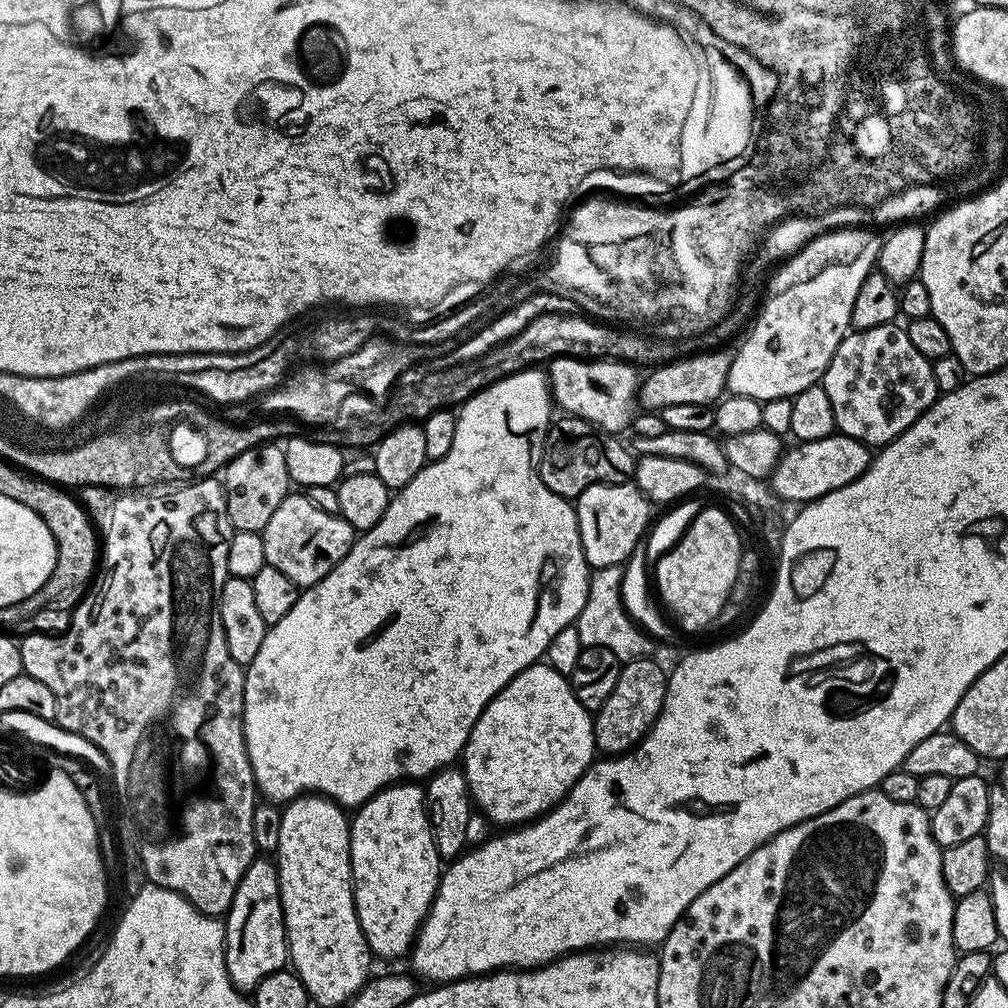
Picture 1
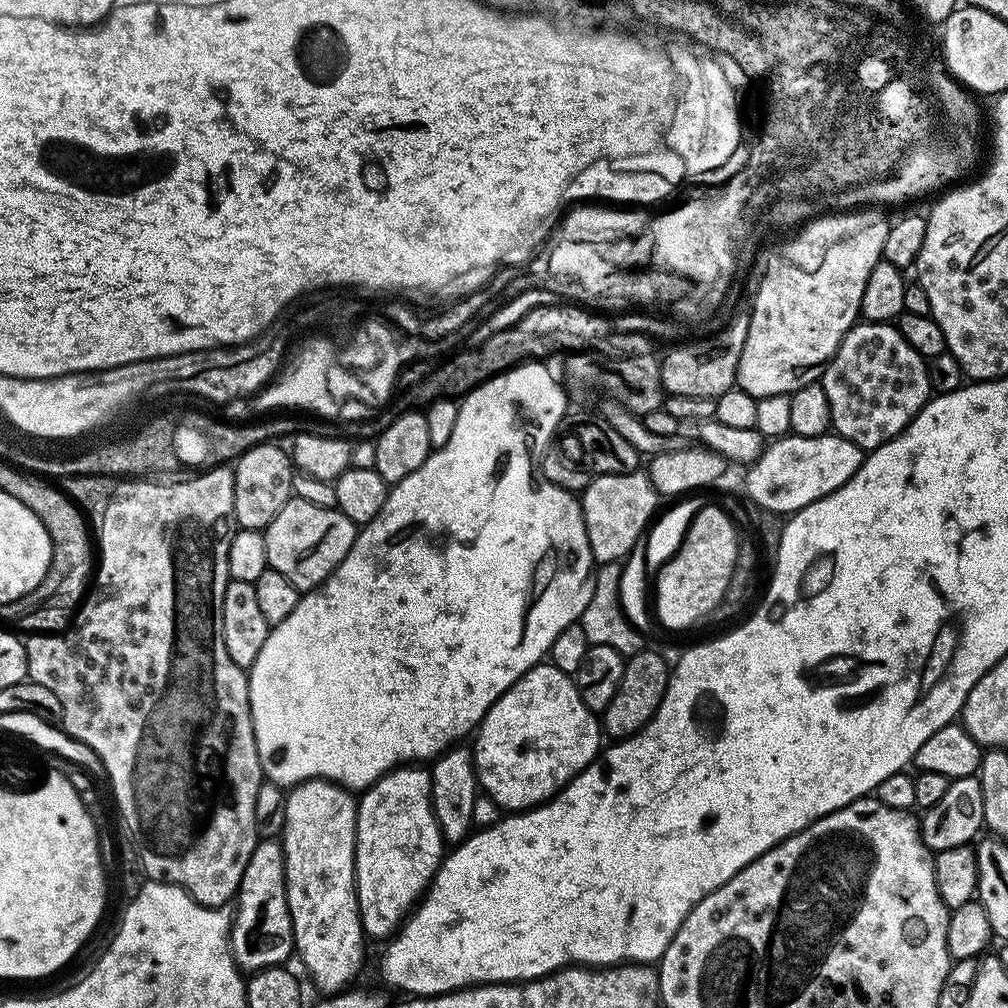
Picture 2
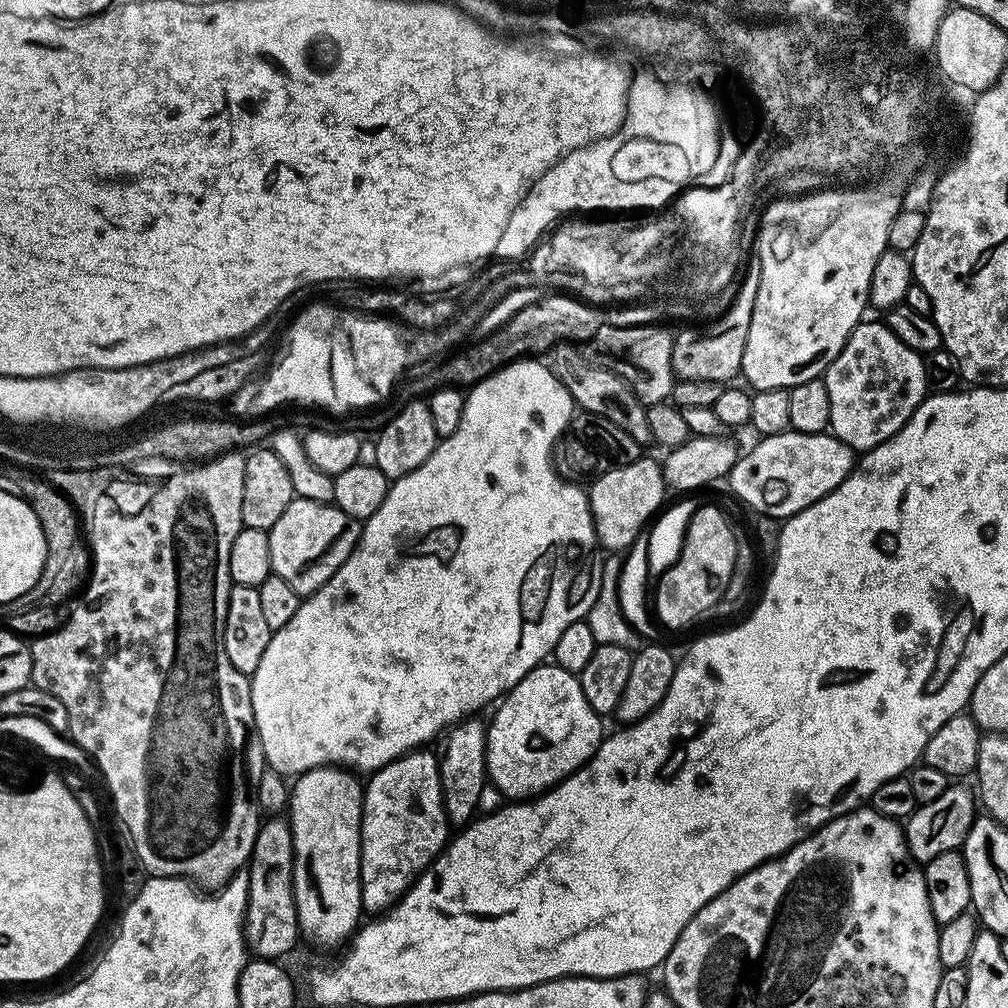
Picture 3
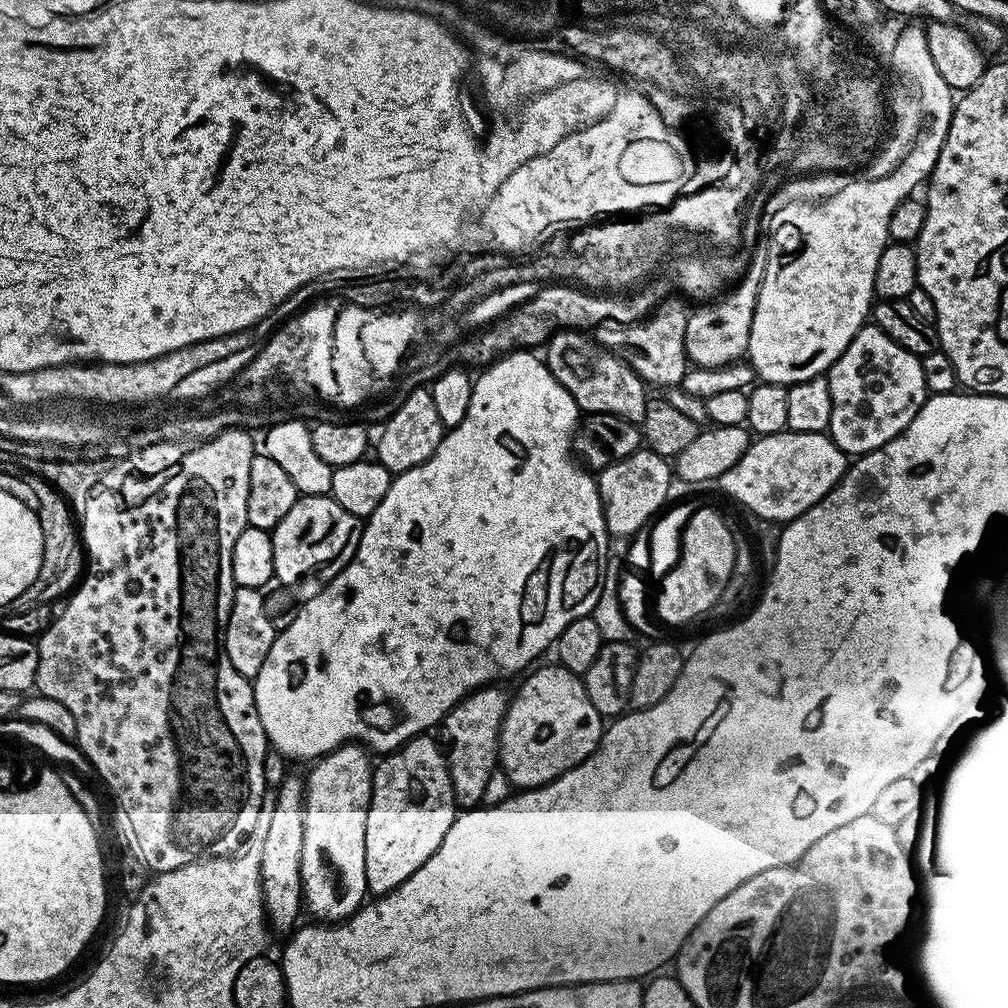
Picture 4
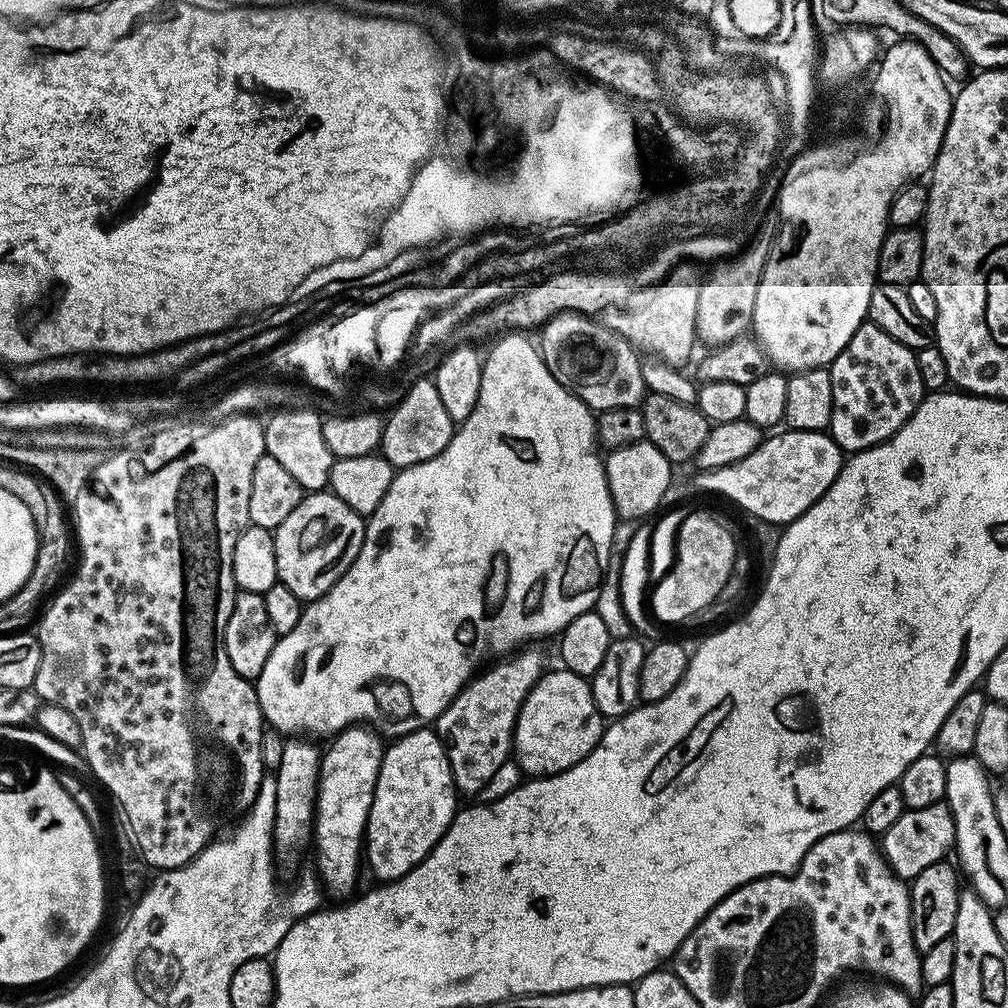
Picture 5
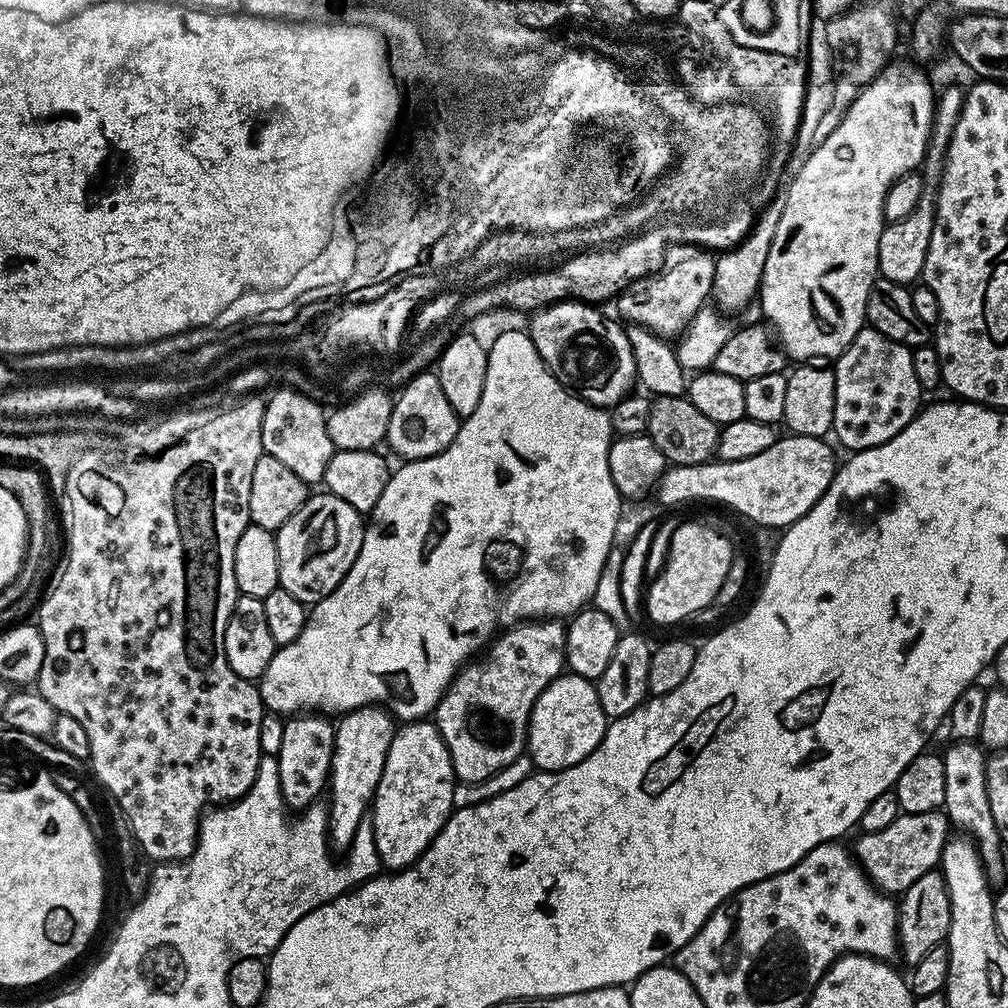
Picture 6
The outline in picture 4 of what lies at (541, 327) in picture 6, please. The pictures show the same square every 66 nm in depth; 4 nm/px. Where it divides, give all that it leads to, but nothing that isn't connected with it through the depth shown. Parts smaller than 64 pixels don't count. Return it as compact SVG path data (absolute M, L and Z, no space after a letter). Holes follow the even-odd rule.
M561 330L553 334L546 345L546 363L554 378L574 398L585 413L601 412L629 420L631 424L642 422L649 397L644 393L646 385L627 360L607 352L591 340L591 335L580 330Z

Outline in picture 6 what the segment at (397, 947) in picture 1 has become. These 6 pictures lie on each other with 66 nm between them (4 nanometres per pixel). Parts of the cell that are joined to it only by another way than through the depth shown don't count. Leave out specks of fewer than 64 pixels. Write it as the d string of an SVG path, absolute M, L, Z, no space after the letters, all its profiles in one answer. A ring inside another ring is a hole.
M427 719L401 723L390 742L390 750L386 754L386 766L378 782L376 798L370 805L374 846L380 855L380 863L385 869L409 868L432 845L432 840L443 830L445 822L454 811L452 799L457 783L456 771L448 747L442 734L436 729L435 723Z

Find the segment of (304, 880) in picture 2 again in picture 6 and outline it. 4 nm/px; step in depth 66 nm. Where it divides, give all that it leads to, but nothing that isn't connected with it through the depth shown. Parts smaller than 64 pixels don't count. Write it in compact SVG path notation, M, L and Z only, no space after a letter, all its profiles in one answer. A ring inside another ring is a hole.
M369 706L367 708L356 708L352 712L345 712L339 717L338 723L335 725L336 737L334 738L334 754L332 755L332 775L330 777L330 796L332 792L332 801L327 801L326 807L328 809L328 839L333 849L346 850L352 844L354 834L358 830L358 826L365 823L366 813L369 811L370 805L376 798L376 791L378 790L378 782L382 778L382 770L386 766L386 754L390 750L390 742L394 738L398 724L391 712L385 710L380 706Z

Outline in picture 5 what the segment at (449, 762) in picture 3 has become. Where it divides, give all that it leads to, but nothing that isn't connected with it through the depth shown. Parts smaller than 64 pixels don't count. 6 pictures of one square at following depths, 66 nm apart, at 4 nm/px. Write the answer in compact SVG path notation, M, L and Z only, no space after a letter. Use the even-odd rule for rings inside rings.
M525 646L472 677L468 685L446 706L444 713L434 721L435 731L448 750L448 761L457 793L475 797L494 778L498 766L509 763L512 735L516 719L522 710L526 694L540 681L546 665L536 646Z

